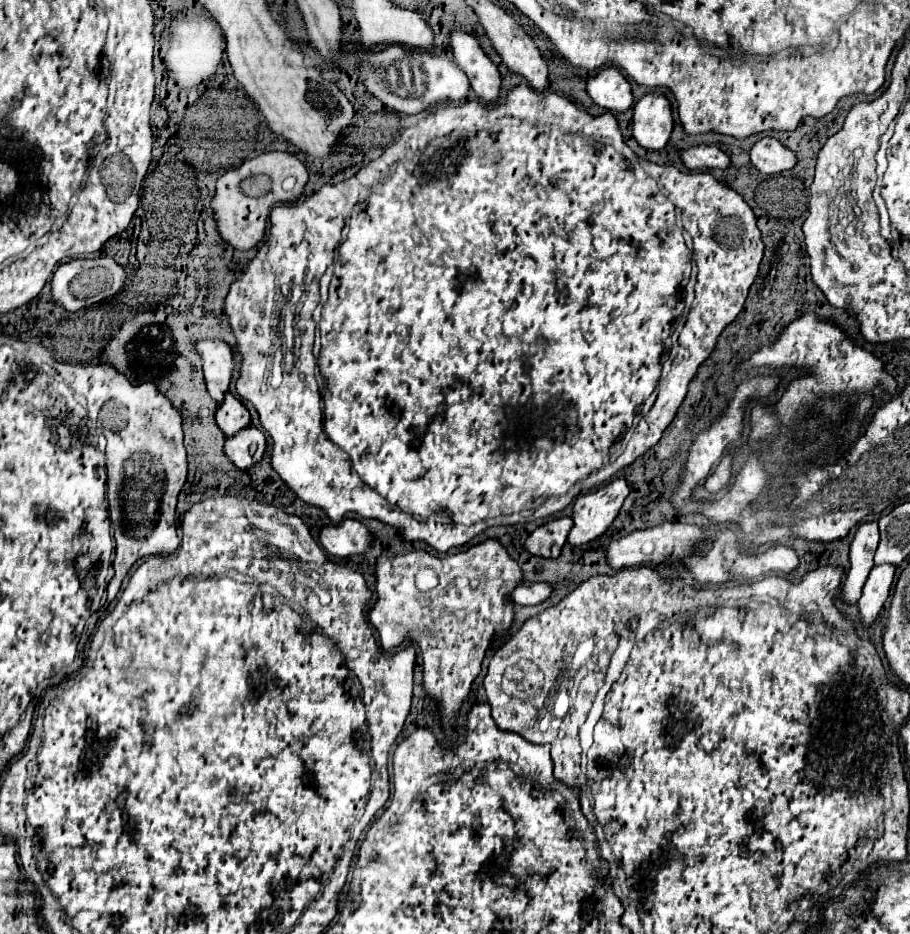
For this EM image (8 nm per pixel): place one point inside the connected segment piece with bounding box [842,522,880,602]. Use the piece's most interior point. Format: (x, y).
(863, 547)

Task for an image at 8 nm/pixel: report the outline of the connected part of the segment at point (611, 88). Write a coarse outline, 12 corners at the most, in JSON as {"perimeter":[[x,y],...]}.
{"perimeter":[[616,68],[590,78],[586,90],[600,108],[626,112],[630,82]]}

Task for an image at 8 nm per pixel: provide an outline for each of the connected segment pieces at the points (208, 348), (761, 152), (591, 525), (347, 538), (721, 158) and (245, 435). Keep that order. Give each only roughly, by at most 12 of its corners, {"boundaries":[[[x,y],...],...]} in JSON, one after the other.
{"boundaries":[[[198,340],[208,392],[216,402],[228,394],[236,370],[224,340]],[[764,136],[750,150],[764,174],[794,168],[796,156],[776,138]],[[624,478],[580,494],[572,508],[568,544],[602,536],[618,516]],[[360,520],[322,526],[328,554],[362,554],[372,536]],[[696,146],[682,152],[694,168],[730,168],[730,156],[718,146]],[[258,428],[226,438],[224,452],[240,470],[264,458]]]}

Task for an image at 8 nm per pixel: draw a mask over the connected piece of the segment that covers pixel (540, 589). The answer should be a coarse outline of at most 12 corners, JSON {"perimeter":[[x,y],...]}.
{"perimeter":[[520,584],[512,592],[514,604],[534,606],[548,600],[552,586]]}

